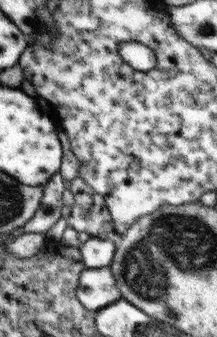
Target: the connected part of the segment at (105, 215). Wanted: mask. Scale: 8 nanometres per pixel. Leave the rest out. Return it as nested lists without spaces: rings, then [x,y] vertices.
[[[81,177],[69,182],[68,187],[73,193],[75,204],[66,215],[68,226],[77,232],[87,232],[90,236],[105,238],[113,232],[112,213],[105,206],[107,202],[100,194],[91,191]]]

